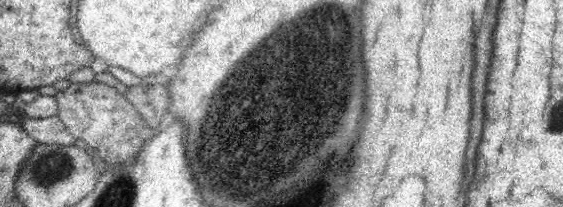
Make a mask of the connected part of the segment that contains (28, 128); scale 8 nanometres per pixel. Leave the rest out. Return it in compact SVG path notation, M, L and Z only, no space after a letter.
M56 115L42 118L42 120L26 118L21 125L24 133L35 143L58 146L74 146L75 144L75 139Z

